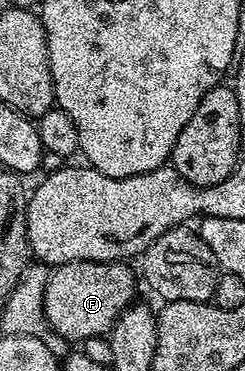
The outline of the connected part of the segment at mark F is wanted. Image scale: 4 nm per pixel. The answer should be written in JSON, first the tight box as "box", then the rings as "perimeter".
{"box":[44,261,137,344],"perimeter":[[[126,261],[122,262],[70,262],[64,266],[56,266],[50,271],[50,278],[47,287],[44,289],[44,314],[47,317],[47,325],[54,333],[70,340],[72,343],[81,344],[86,338],[94,338],[96,336],[110,335],[111,329],[114,328],[116,320],[124,314],[125,311],[136,301],[135,298],[135,278],[137,282],[137,274],[130,270]]]}

